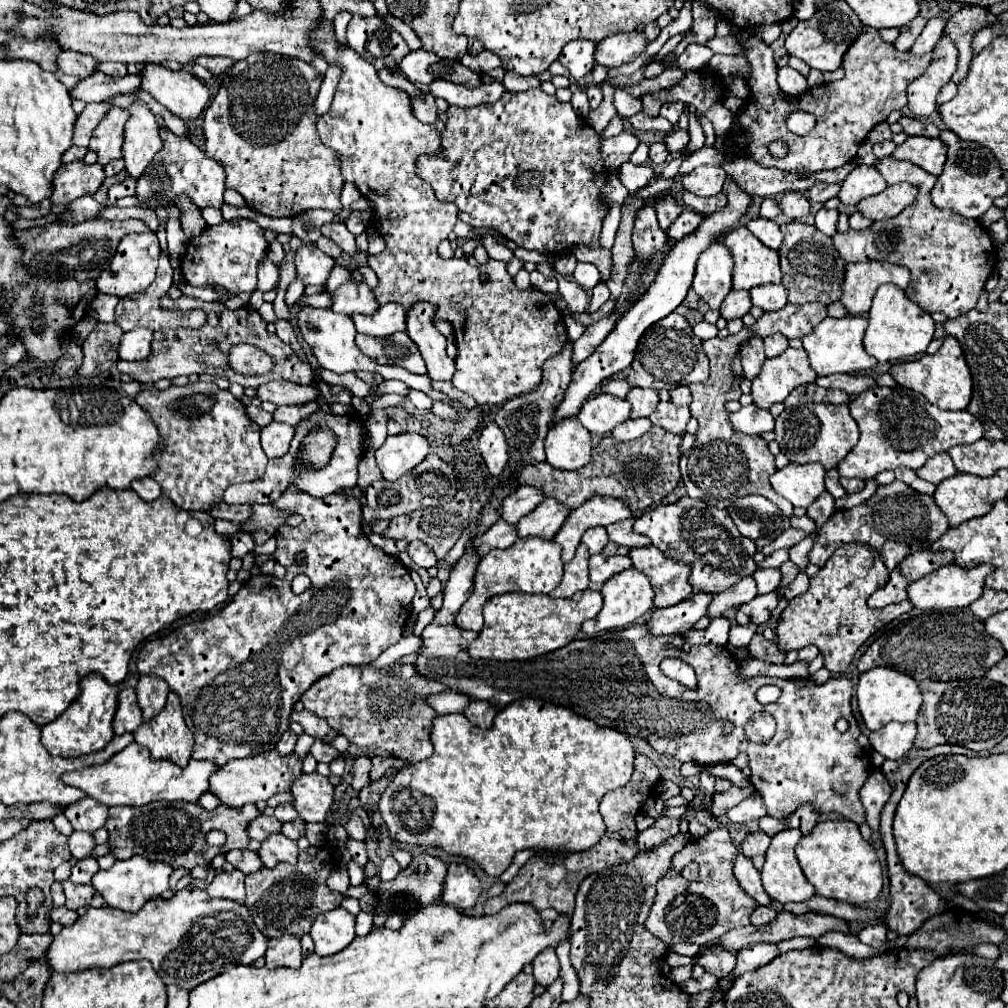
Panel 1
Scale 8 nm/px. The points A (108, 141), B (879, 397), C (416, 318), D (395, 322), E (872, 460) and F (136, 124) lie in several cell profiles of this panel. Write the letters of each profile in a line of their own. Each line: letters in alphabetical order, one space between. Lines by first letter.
A
B E
C
D
F

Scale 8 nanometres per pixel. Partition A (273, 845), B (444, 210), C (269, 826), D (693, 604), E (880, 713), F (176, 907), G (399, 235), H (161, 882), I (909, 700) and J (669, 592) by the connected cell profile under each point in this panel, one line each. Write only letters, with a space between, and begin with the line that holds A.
A
B G
C
D
E I
F
H
J

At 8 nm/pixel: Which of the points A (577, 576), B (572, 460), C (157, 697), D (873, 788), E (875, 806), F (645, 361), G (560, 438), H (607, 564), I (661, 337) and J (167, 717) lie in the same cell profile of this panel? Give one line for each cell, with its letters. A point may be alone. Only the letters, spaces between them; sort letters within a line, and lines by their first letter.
A
B G
C
D E
F I
H
J

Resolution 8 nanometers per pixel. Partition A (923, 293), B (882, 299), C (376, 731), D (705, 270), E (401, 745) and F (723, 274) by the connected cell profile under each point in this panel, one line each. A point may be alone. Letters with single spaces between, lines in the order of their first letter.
A
B
C E
D F

